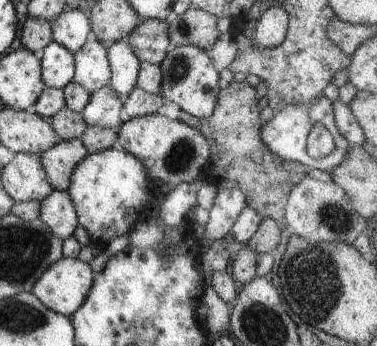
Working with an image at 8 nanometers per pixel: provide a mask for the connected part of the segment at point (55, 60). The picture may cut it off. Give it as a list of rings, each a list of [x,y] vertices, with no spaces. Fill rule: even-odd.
[[[53,40],[43,48],[40,62],[43,82],[49,88],[62,89],[75,76],[73,53]]]

